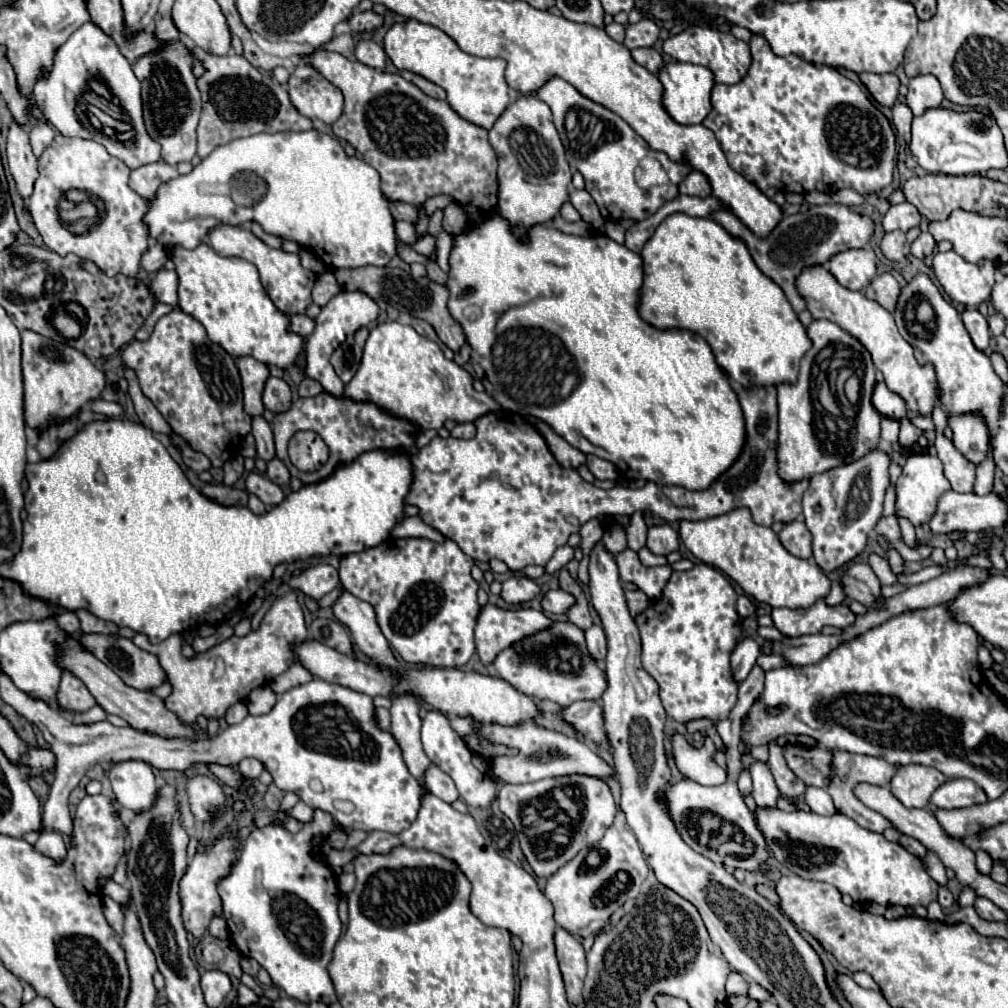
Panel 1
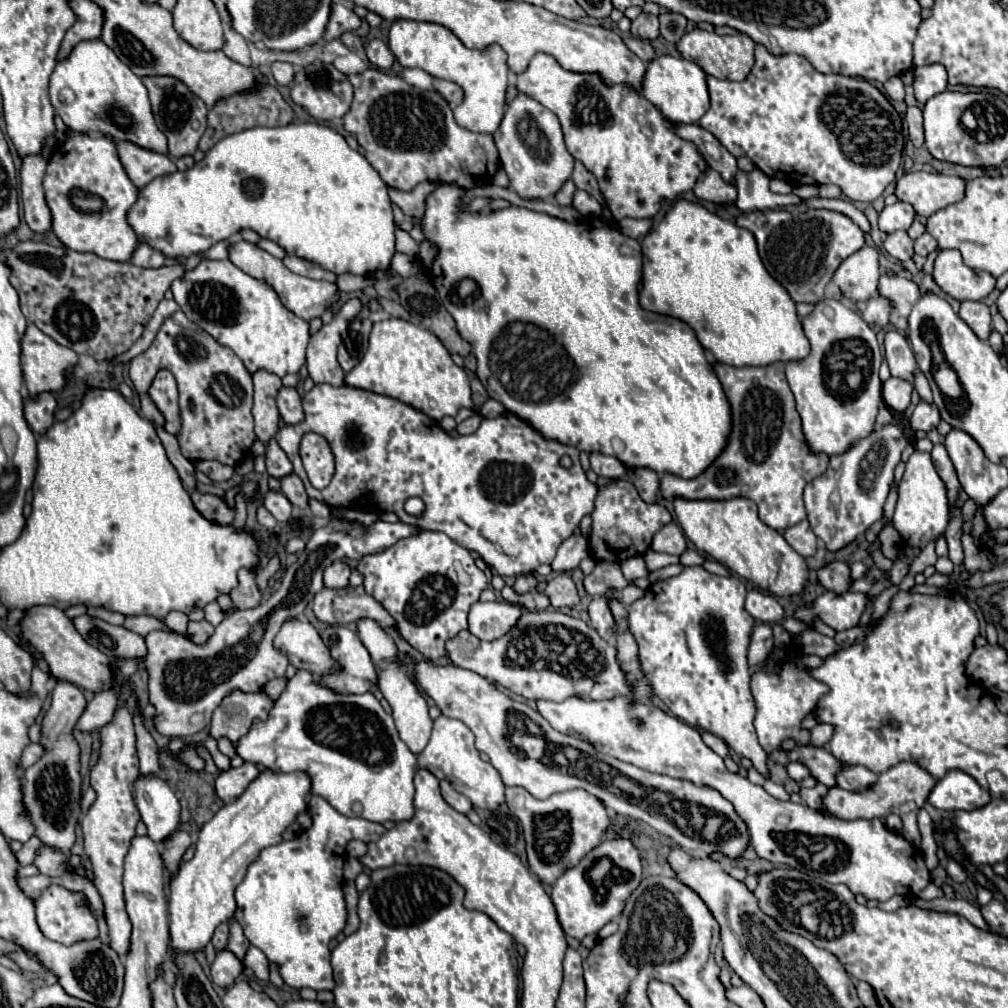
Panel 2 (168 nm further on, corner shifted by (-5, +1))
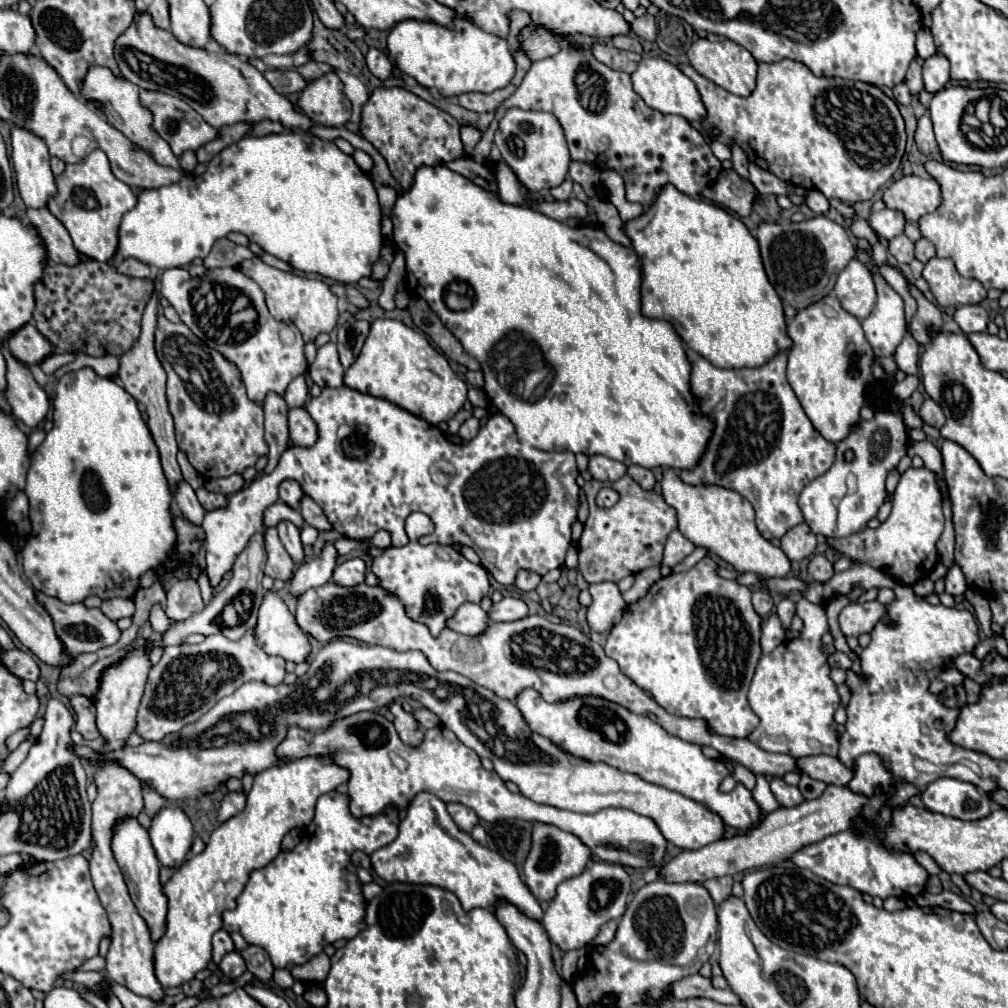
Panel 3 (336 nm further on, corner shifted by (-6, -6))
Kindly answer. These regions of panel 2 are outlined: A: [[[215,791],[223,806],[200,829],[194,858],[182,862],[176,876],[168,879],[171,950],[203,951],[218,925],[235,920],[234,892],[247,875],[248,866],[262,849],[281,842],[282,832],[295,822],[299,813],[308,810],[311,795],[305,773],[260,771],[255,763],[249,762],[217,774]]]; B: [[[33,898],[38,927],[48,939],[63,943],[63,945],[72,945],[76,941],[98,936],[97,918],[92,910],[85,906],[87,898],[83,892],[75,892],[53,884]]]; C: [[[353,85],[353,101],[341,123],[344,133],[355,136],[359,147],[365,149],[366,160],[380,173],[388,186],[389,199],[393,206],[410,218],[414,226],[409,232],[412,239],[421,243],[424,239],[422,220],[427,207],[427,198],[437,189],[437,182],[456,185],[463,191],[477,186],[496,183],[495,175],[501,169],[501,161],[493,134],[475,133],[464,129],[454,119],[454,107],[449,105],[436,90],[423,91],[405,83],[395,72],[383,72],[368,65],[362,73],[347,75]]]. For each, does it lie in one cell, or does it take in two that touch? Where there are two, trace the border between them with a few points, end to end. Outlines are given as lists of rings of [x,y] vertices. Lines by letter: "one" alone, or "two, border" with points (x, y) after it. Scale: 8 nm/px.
A: two, border (261, 771), (238, 796), (224, 803)
B: one
C: two, border (435, 183), (425, 179), (409, 191), (389, 188)

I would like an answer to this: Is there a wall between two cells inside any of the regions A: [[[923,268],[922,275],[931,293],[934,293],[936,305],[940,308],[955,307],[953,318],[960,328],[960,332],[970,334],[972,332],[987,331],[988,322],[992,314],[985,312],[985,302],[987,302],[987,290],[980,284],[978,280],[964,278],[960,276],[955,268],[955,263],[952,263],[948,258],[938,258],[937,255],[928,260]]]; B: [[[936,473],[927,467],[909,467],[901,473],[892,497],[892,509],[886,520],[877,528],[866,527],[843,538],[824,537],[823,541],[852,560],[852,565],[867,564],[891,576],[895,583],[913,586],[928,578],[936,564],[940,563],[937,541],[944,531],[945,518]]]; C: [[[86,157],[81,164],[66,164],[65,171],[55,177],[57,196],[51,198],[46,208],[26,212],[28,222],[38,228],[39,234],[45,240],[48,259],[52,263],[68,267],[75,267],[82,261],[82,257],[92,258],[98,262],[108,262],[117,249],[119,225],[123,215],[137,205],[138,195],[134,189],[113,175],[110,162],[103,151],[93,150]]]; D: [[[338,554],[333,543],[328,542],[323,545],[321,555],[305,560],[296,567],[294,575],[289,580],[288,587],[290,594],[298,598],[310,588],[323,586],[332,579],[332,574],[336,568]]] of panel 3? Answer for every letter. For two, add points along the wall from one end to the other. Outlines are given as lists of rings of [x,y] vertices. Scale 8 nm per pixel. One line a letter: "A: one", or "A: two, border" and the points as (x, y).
A: two, border (984, 304), (964, 304), (955, 307)
B: one
C: two, border (46, 206), (48, 211), (66, 229), (72, 245), (82, 256)
D: one

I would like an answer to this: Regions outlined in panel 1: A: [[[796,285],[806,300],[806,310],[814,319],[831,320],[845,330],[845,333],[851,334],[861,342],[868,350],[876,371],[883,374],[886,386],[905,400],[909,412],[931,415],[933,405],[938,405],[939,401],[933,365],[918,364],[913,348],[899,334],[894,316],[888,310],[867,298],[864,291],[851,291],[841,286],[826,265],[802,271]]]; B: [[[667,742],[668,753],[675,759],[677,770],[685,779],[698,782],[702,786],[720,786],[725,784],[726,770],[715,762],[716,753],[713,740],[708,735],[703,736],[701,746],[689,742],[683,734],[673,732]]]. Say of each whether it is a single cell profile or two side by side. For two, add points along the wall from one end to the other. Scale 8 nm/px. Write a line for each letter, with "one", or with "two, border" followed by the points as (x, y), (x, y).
A: one
B: one

